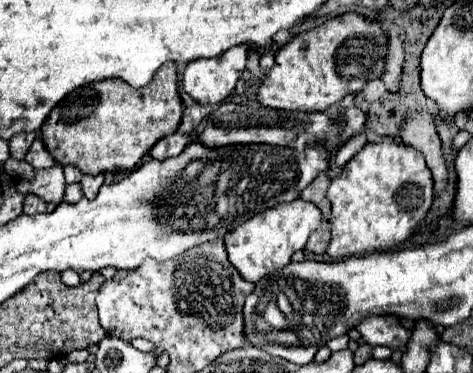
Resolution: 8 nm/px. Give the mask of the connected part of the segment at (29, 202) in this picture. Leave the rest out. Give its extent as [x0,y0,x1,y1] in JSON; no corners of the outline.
[24,194,56,216]

